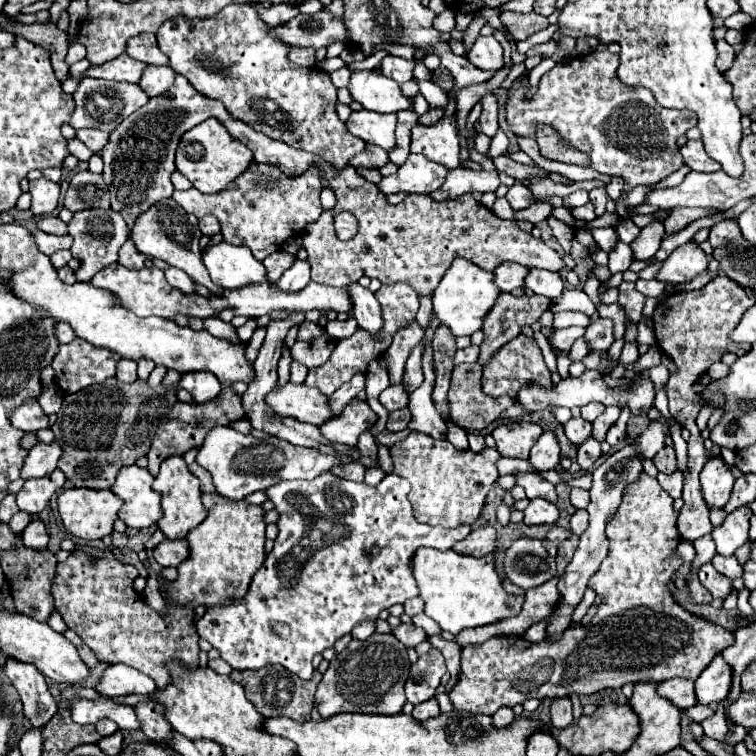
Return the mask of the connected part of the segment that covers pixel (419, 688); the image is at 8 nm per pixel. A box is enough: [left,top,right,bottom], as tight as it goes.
[405,648,447,704]

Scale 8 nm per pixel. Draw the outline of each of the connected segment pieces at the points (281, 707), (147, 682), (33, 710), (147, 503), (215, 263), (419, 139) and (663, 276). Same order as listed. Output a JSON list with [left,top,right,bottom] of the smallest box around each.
[[231,666,321,722],[95,664,155,698],[5,660,57,728],[111,464,161,528],[201,242,265,288],[411,116,461,168],[655,244,707,282]]

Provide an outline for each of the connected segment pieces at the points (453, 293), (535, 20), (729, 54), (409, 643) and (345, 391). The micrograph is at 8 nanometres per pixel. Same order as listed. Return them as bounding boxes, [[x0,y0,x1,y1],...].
[[433,258,501,336],[499,12,549,40],[717,40,735,72],[393,624,427,648],[331,374,365,410]]

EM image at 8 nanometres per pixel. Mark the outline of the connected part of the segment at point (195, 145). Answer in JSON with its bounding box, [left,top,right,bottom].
[177,118,253,194]

